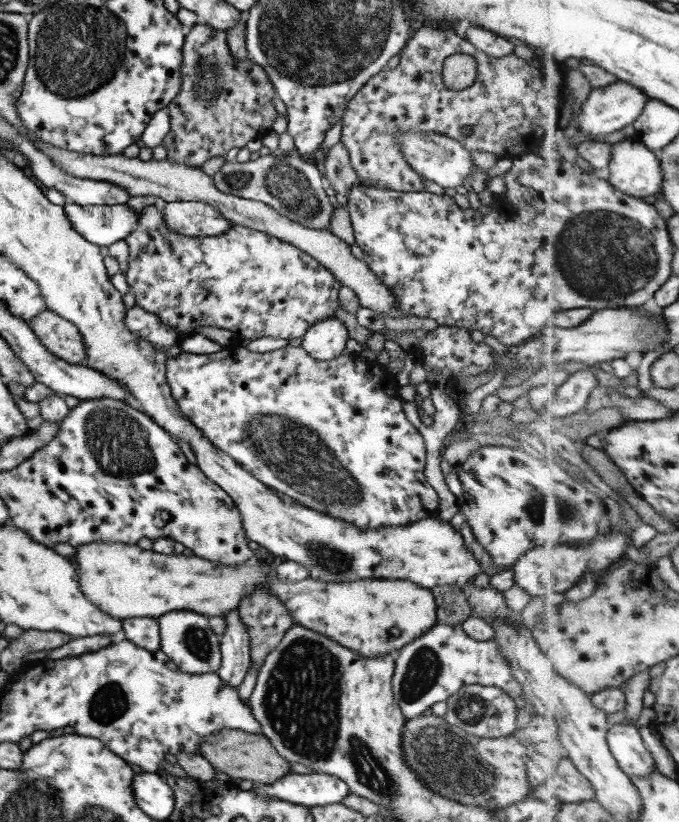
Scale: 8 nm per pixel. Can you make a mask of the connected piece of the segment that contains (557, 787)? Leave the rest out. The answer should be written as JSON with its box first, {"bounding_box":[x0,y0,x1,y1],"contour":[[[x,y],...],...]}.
{"bounding_box":[529,757,596,803],"contour":[[[568,757],[558,760],[558,773],[553,779],[548,777],[540,786],[531,788],[529,797],[541,801],[551,796],[561,800],[561,803],[581,803],[596,798],[592,782],[575,766]]]}

